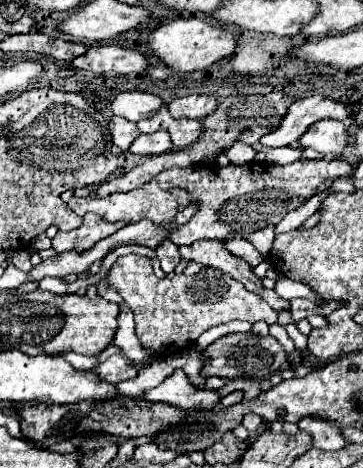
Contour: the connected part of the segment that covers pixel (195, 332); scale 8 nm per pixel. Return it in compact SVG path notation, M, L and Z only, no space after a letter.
M127 254L117 258L107 280L111 282L111 286L117 288L119 296L133 312L135 334L141 346L145 350L153 350L153 354L165 354L185 348L187 342L195 342L211 326L231 320L265 320L267 324L277 322L277 312L261 296L247 292L241 282L215 268L205 268L195 276L175 274L171 278L159 280L153 274L149 258Z

